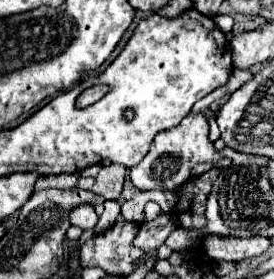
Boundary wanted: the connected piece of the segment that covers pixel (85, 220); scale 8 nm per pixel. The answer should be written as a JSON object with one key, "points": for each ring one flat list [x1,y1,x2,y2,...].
{"points":[[90,203,78,205,70,211,70,223,78,225,80,229,90,229,96,225,96,221,98,221,98,215,94,211,94,205,90,205]]}

